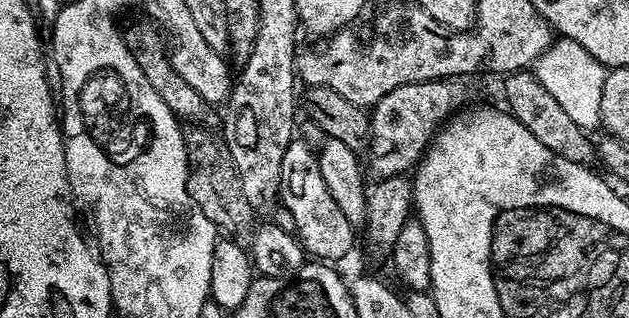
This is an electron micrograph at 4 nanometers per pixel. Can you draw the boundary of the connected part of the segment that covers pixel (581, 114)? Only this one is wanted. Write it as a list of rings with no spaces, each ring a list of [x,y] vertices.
[[[561,37],[554,40],[547,51],[543,51],[543,55],[537,60],[535,72],[539,83],[547,87],[547,92],[559,102],[559,107],[563,107],[563,112],[580,129],[593,131],[596,125],[602,124],[601,104],[607,67],[599,63],[599,59],[591,55],[591,51],[579,47],[579,43],[575,43],[569,37]]]

